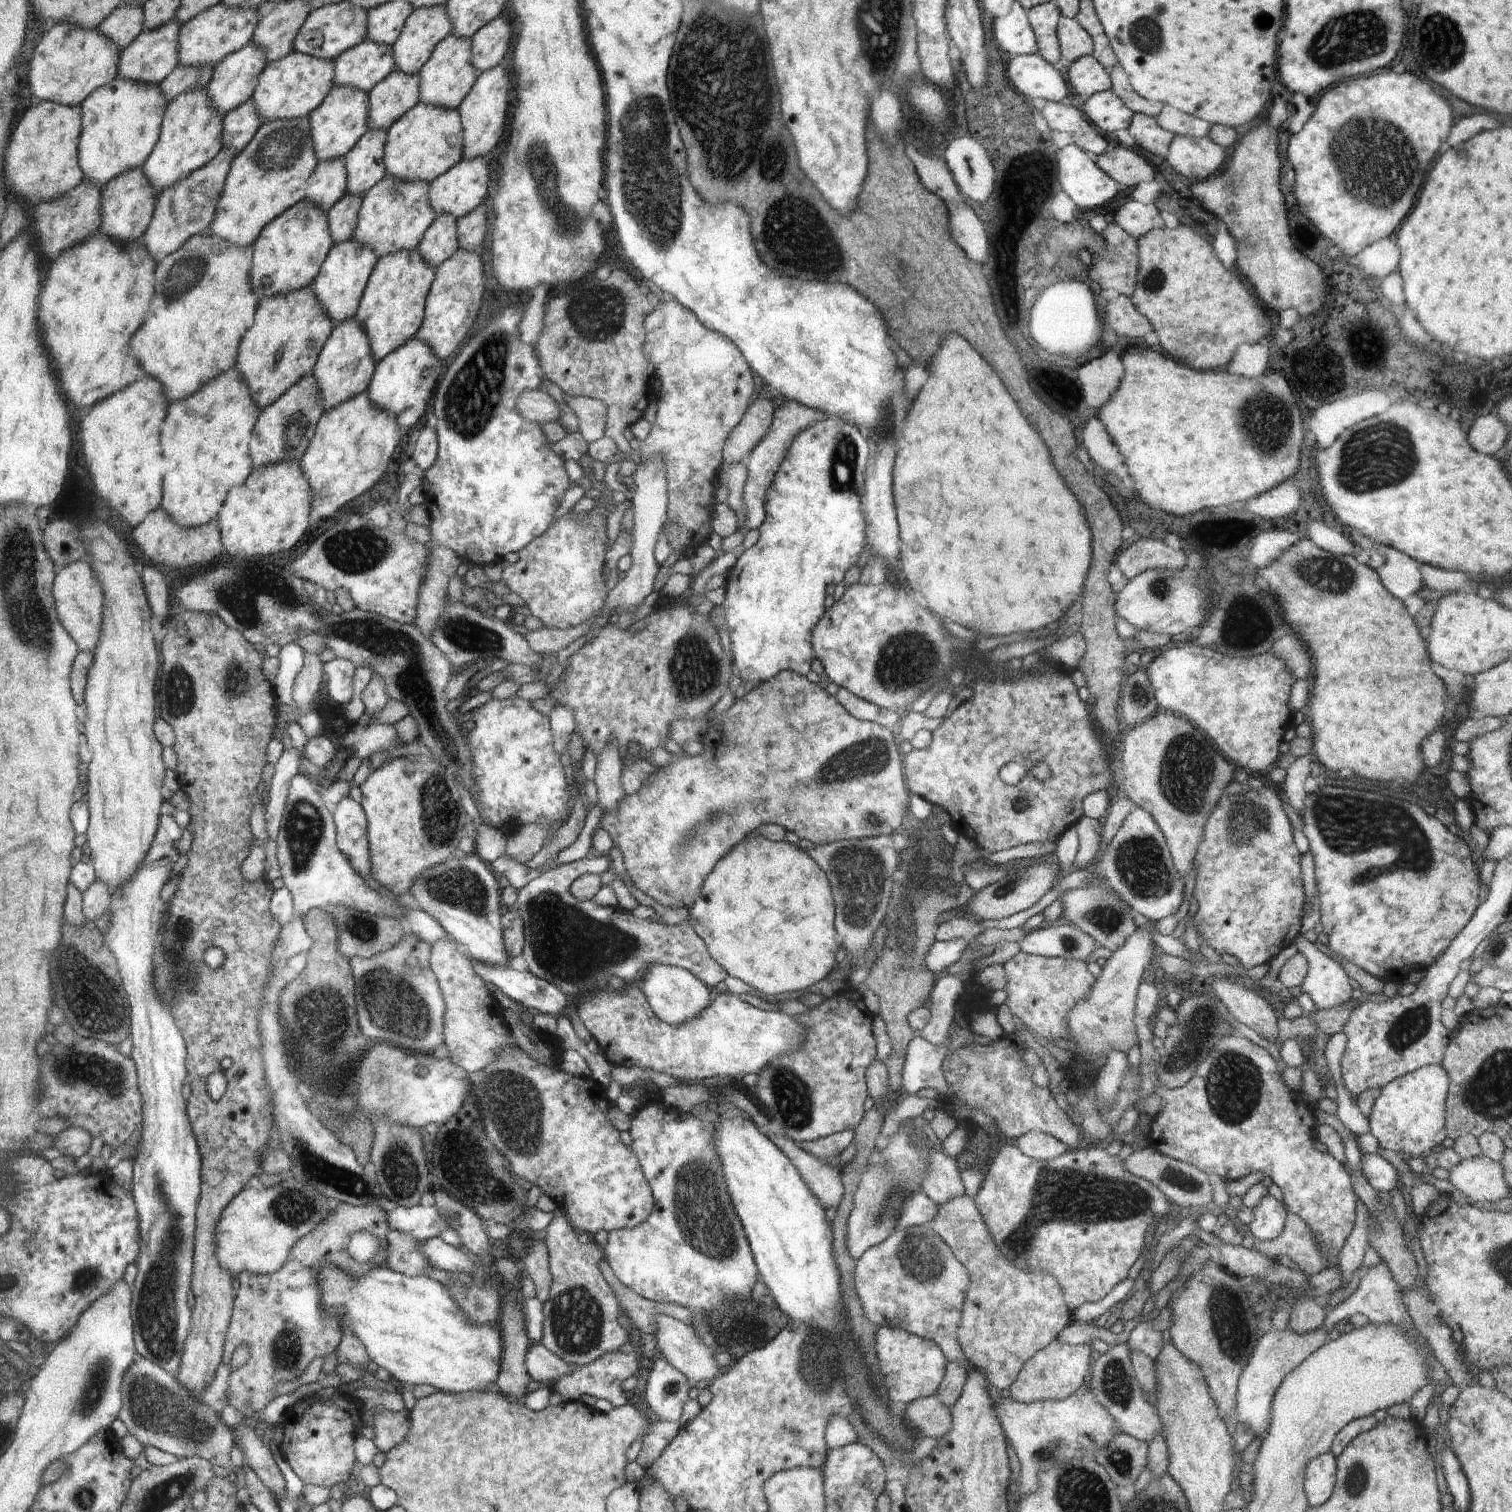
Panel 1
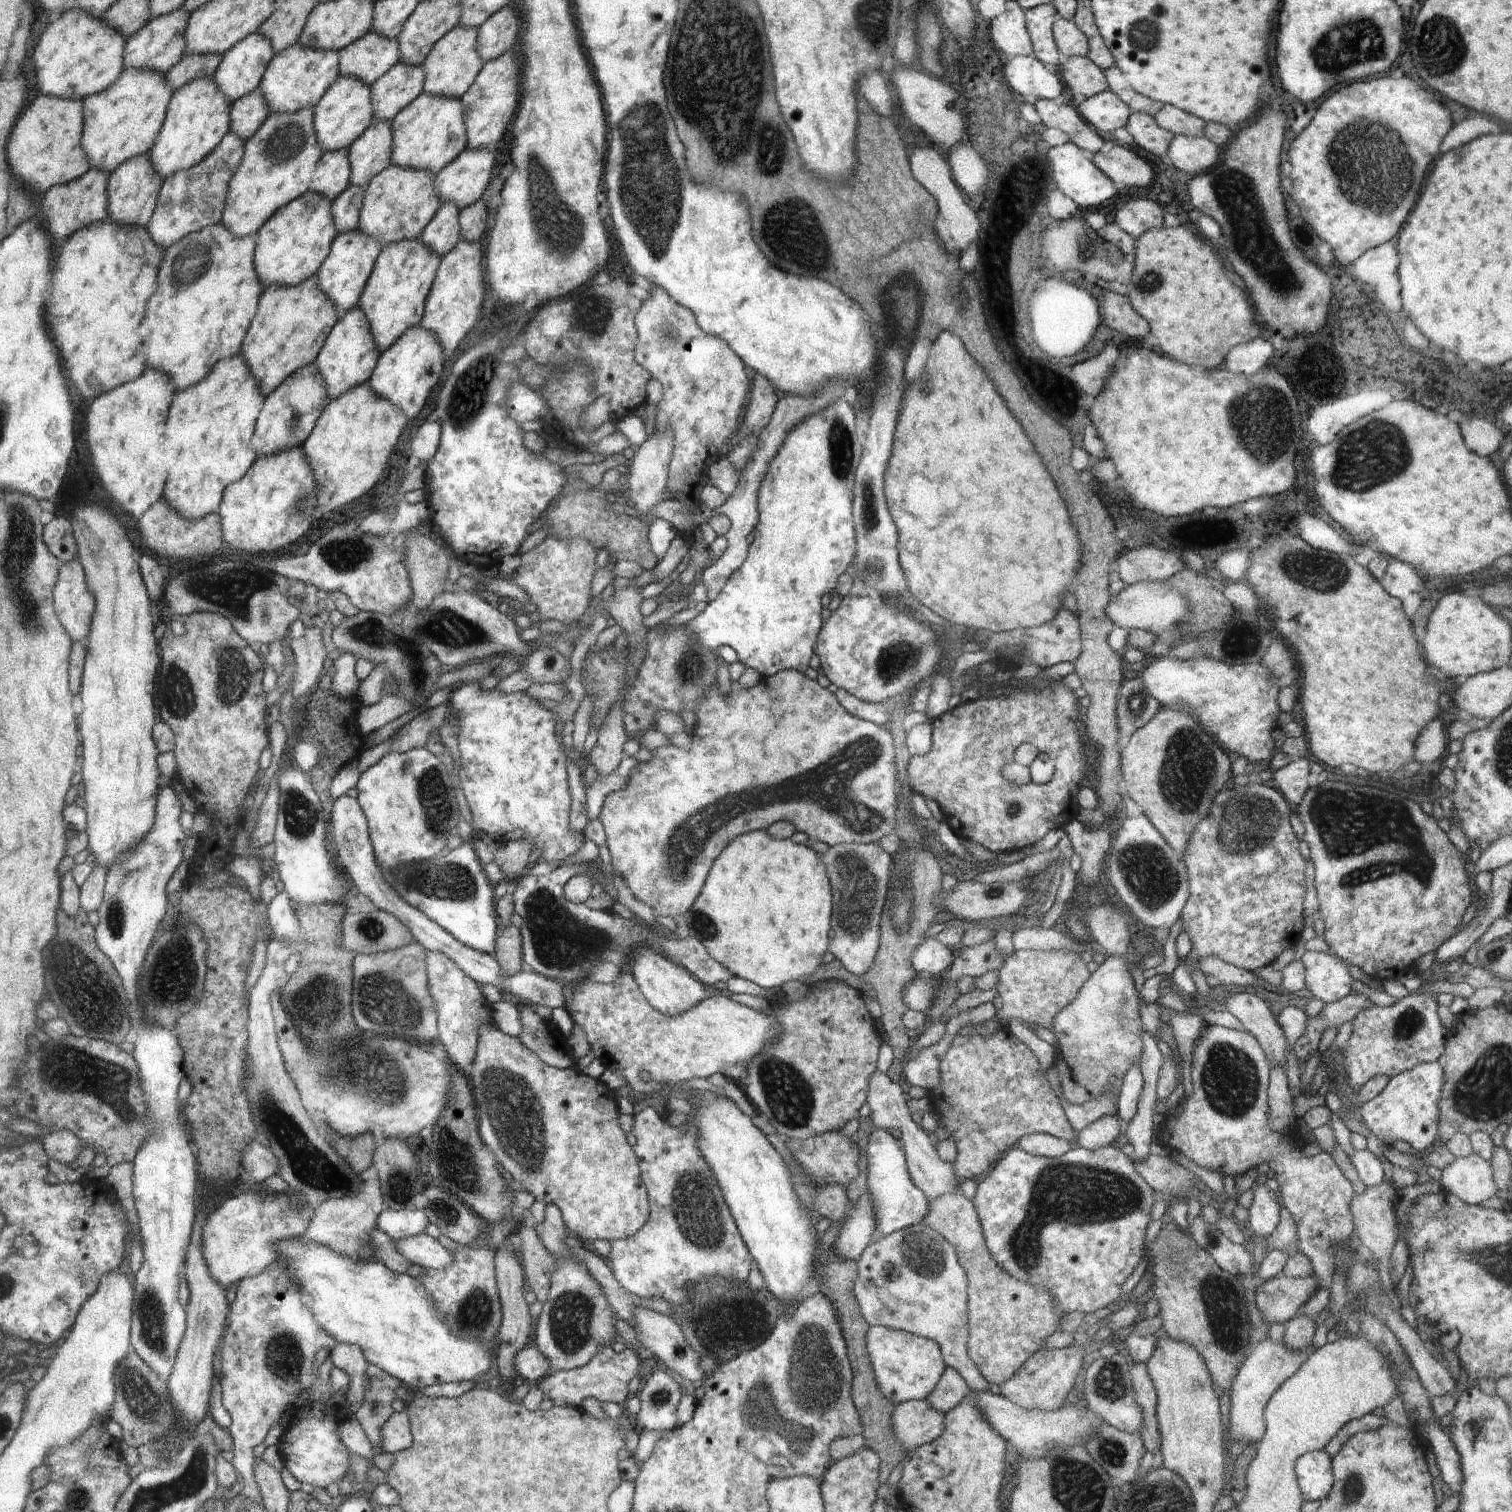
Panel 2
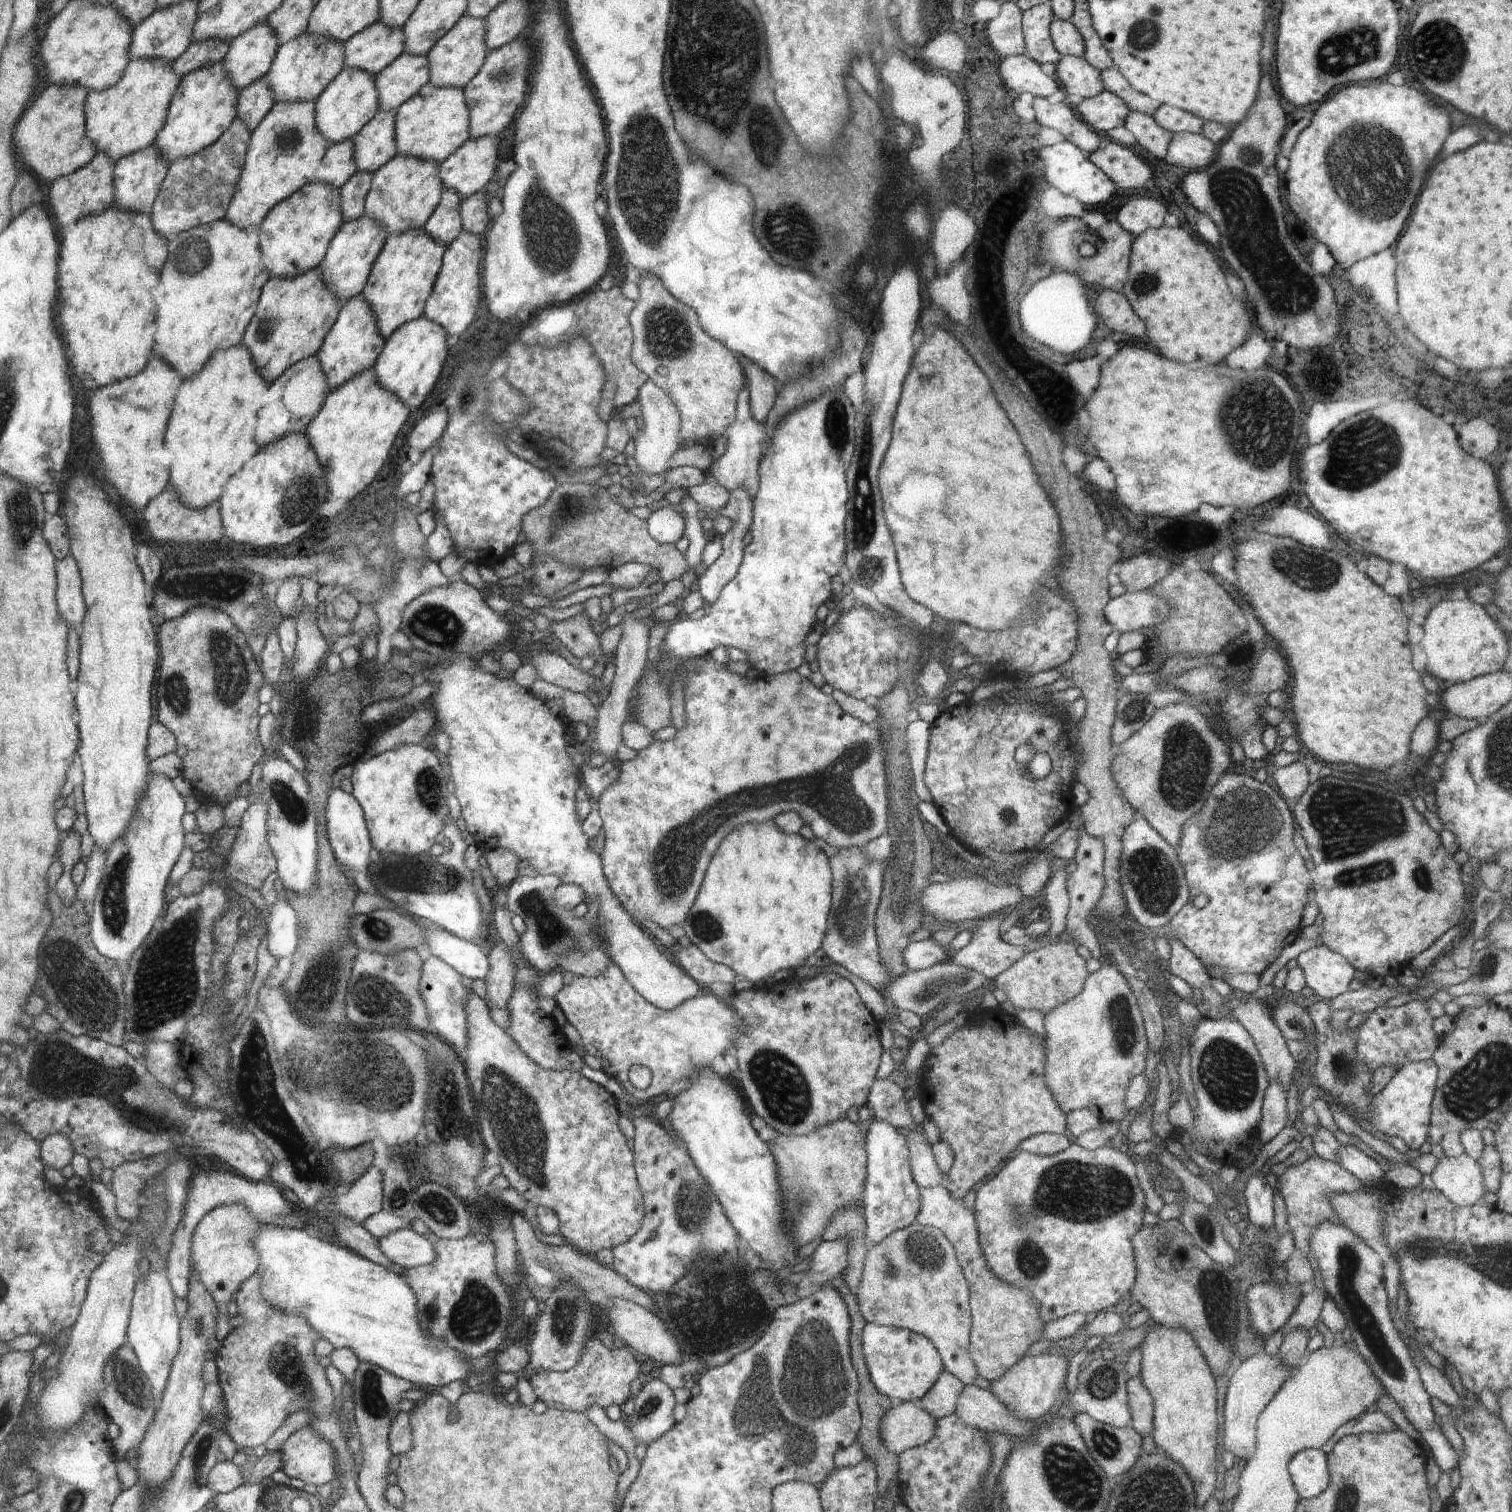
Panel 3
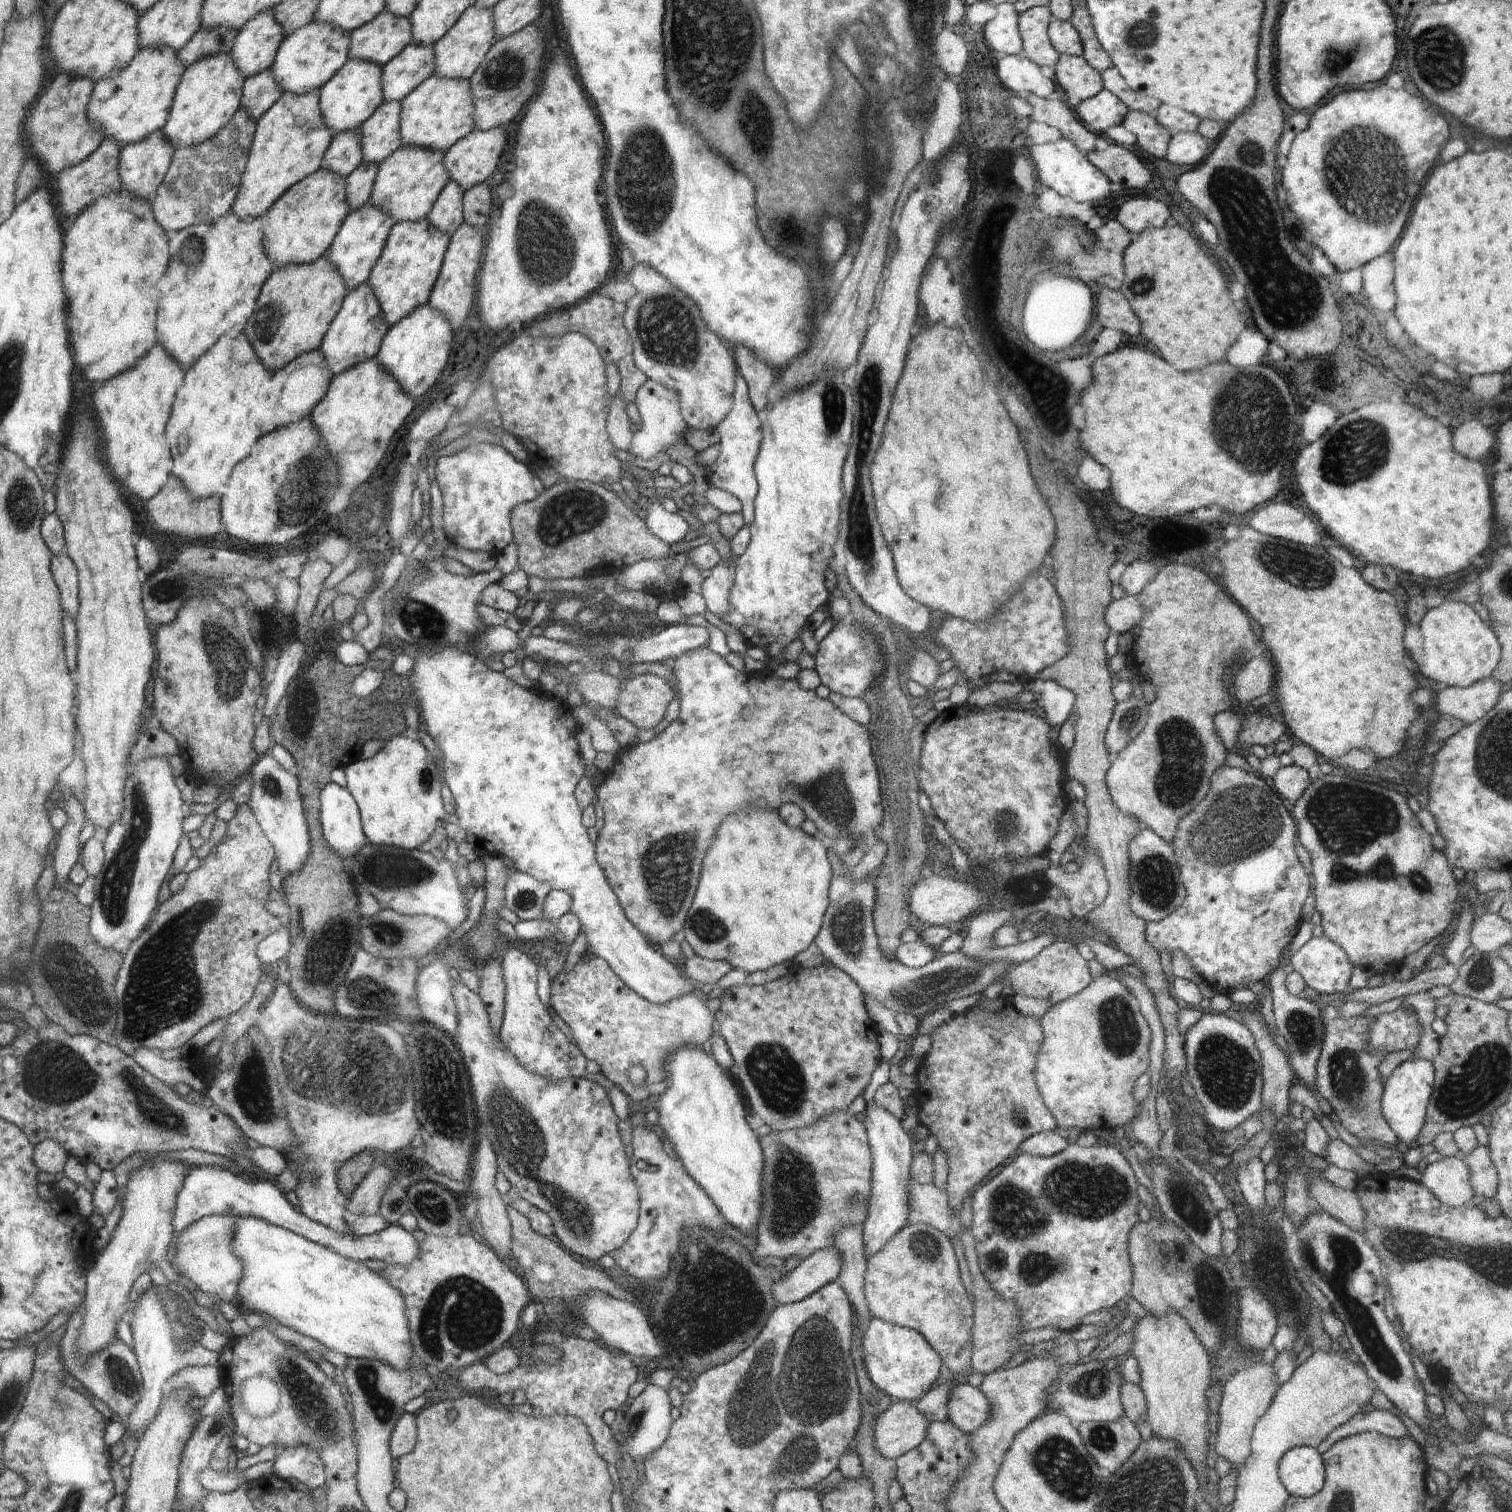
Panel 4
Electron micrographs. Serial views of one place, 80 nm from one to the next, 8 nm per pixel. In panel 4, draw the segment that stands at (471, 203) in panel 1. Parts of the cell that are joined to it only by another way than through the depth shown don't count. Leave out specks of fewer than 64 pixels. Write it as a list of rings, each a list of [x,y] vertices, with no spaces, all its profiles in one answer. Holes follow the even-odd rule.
[[[496,127],[487,131],[475,128],[444,152],[449,178],[455,180],[464,190],[486,180],[492,170],[496,170],[504,144],[505,128]]]

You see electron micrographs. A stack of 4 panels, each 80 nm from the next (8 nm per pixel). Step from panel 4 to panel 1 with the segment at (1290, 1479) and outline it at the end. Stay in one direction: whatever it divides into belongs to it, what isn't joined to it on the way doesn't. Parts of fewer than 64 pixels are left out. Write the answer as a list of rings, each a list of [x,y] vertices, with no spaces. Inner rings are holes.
[[[1330,1452],[1306,1463],[1303,1487],[1309,1506],[1324,1504],[1333,1494],[1336,1469],[1336,1457]]]

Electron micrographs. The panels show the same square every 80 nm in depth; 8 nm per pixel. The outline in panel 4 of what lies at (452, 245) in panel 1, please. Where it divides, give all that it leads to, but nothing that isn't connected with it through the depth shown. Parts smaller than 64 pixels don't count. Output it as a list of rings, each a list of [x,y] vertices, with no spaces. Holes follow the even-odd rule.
[[[449,179],[436,204],[426,216],[439,231],[452,236],[464,222],[465,191],[455,180]]]

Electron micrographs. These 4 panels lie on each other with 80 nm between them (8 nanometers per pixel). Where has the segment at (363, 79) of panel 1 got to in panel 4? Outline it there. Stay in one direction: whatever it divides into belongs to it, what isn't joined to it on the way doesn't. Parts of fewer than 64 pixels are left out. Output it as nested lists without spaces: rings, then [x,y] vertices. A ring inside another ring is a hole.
[[[384,10],[370,23],[350,32],[352,42],[349,44],[349,58],[372,61],[374,64],[384,66],[394,55],[400,54],[413,40],[413,23],[408,17],[394,16]]]

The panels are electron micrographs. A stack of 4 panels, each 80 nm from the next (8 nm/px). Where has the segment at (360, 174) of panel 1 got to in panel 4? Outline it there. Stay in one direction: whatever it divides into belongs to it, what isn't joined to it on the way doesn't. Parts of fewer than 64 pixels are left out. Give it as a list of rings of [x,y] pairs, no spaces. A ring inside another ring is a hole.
[[[385,101],[374,115],[362,123],[363,162],[382,163],[401,147],[401,103]]]

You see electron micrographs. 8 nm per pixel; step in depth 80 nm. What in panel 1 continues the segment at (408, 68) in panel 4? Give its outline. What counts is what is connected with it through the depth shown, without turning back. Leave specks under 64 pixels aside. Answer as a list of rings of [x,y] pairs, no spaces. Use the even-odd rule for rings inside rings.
[[[394,70],[369,90],[370,129],[390,128],[406,111],[421,101],[421,76]]]

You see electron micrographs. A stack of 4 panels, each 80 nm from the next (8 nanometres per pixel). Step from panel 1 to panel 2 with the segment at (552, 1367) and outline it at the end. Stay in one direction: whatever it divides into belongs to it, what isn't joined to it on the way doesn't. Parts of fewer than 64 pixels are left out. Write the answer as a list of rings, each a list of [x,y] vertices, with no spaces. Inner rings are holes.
[[[535,1346],[522,1347],[512,1359],[514,1370],[530,1385],[538,1384],[548,1372],[549,1362]]]

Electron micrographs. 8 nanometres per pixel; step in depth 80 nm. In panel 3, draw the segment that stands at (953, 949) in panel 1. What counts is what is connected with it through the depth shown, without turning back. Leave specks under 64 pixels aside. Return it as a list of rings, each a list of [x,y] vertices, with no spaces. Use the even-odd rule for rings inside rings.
[[[932,939],[909,942],[902,953],[905,966],[912,970],[927,969],[950,959],[950,952],[938,946]]]

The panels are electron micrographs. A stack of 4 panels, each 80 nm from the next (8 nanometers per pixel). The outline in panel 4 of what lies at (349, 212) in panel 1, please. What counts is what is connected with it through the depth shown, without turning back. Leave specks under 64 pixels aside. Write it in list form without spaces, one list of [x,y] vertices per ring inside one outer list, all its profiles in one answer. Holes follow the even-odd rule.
[[[362,162],[346,178],[345,191],[351,210],[369,202],[377,177],[378,163]]]

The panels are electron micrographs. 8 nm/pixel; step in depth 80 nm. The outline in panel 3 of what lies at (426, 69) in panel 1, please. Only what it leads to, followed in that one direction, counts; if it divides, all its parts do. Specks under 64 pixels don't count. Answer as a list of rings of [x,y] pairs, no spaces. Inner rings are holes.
[[[462,15],[454,26],[436,41],[436,44],[427,52],[430,64],[431,85],[446,85],[449,87],[460,87],[465,90],[465,86],[478,74],[486,55],[489,53],[486,44],[486,24],[485,18],[472,15]]]

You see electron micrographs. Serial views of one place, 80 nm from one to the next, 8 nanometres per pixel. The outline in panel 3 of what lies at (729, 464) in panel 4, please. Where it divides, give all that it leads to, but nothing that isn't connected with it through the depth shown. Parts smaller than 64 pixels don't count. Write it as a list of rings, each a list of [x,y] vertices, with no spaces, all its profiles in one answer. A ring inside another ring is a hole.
[[[745,384],[737,396],[737,414],[722,434],[726,437],[726,450],[720,458],[713,460],[708,475],[710,481],[717,481],[731,493],[743,488],[753,502],[759,489],[759,462],[767,444],[767,434],[763,423],[755,421],[751,415],[749,388]]]

